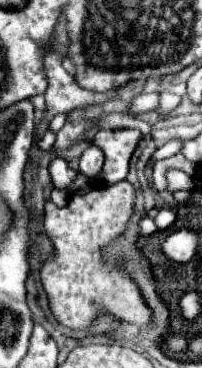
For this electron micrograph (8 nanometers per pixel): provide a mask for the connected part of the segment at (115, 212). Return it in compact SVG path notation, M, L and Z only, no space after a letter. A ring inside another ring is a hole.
M123 180L123 182L109 184L109 186L105 186L103 182L93 184L93 188L83 196L71 194L67 206L63 206L63 208L55 206L51 200L45 202L45 232L55 248L55 254L49 260L45 260L41 266L41 284L45 288L51 312L61 326L67 326L73 330L85 330L85 326L89 326L89 322L95 320L101 312L107 312L113 318L119 318L123 322L131 322L131 324L137 324L143 328L151 326L153 312L145 304L137 284L125 272L125 266L113 266L103 258L103 248L125 234L127 222L133 216L135 196L137 196L135 186L127 180Z

